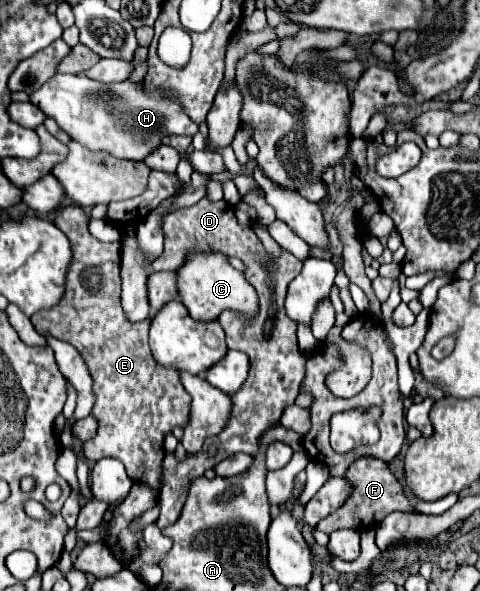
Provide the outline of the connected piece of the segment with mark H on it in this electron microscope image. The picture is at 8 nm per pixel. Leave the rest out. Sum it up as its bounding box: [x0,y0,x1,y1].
[30,73,198,161]

